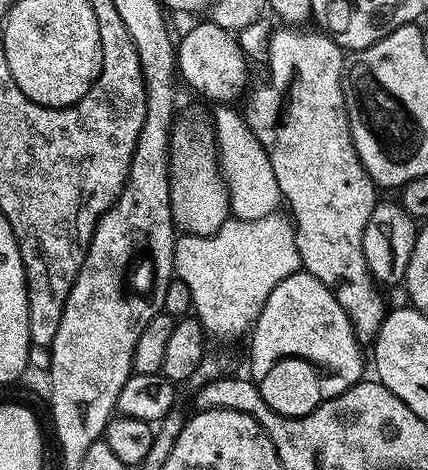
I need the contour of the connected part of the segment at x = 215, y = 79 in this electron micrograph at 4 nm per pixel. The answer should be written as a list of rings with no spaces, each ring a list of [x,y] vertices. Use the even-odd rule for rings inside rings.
[[[203,22],[203,24],[198,24],[195,26],[195,28],[190,28],[187,30],[186,33],[183,34],[182,40],[181,36],[180,39],[177,41],[176,44],[176,51],[178,53],[178,75],[181,77],[181,79],[184,81],[185,87],[186,84],[190,88],[195,88],[196,91],[199,92],[202,96],[207,96],[208,99],[212,100],[211,102],[218,102],[221,101],[223,98],[230,98],[226,96],[234,96],[238,92],[238,87],[242,84],[242,72],[238,68],[242,68],[246,64],[246,60],[244,57],[242,57],[242,48],[240,45],[238,45],[238,40],[233,31],[229,28],[221,28],[220,26],[216,26],[215,24],[211,24],[209,22]]]

